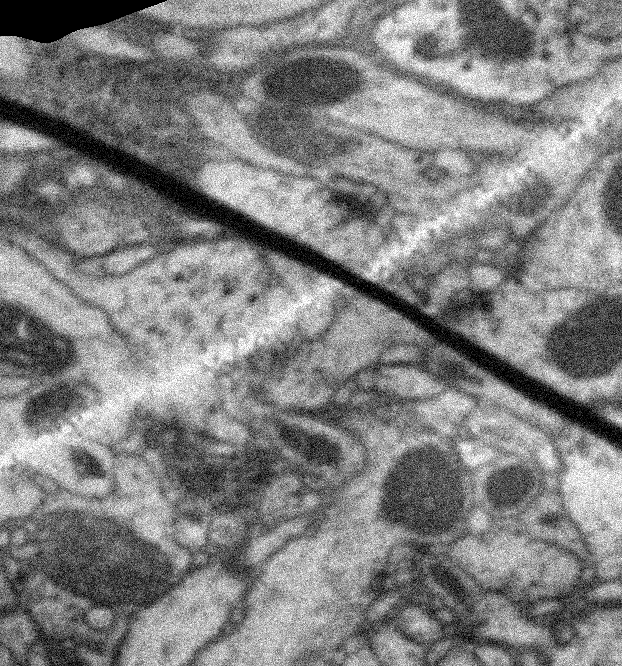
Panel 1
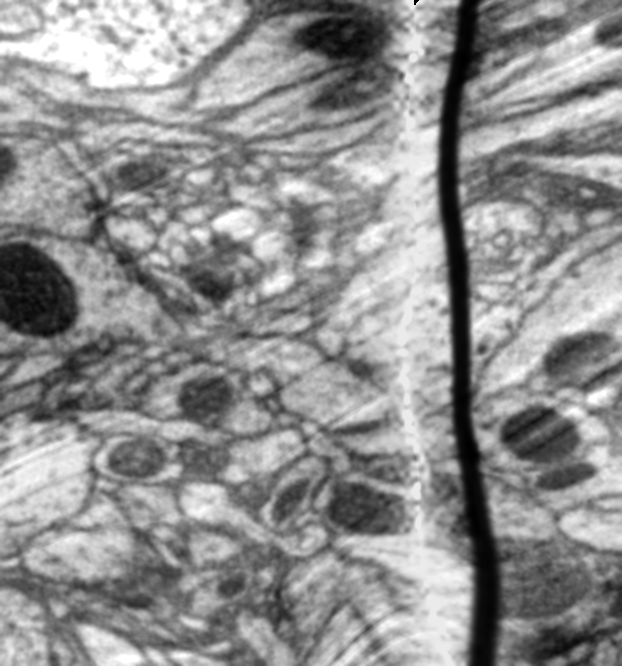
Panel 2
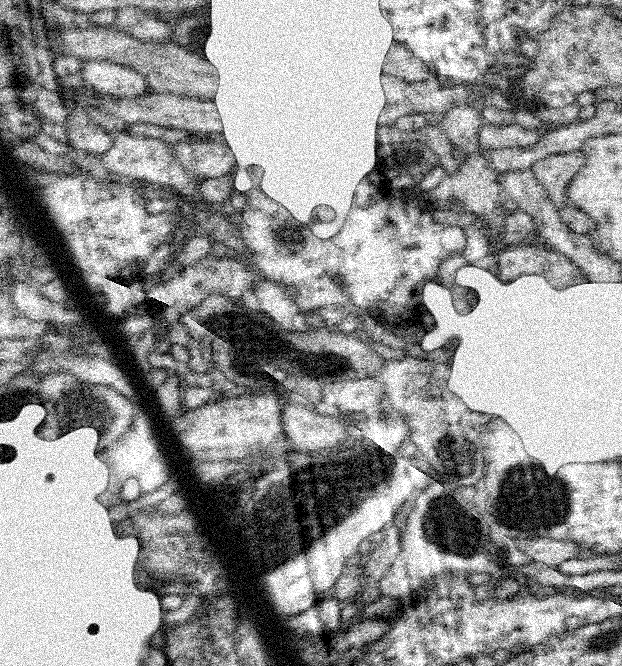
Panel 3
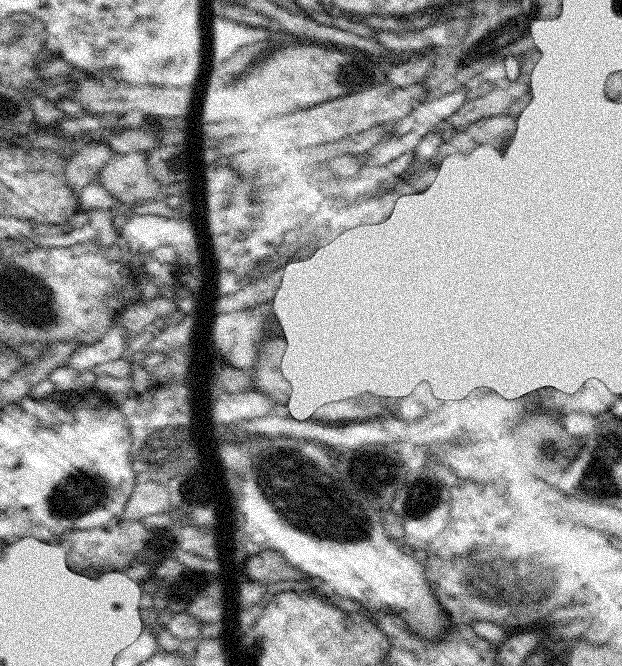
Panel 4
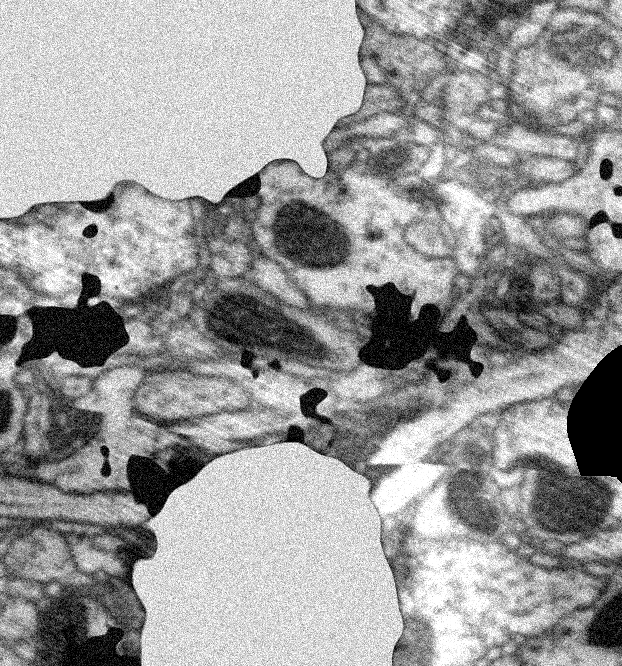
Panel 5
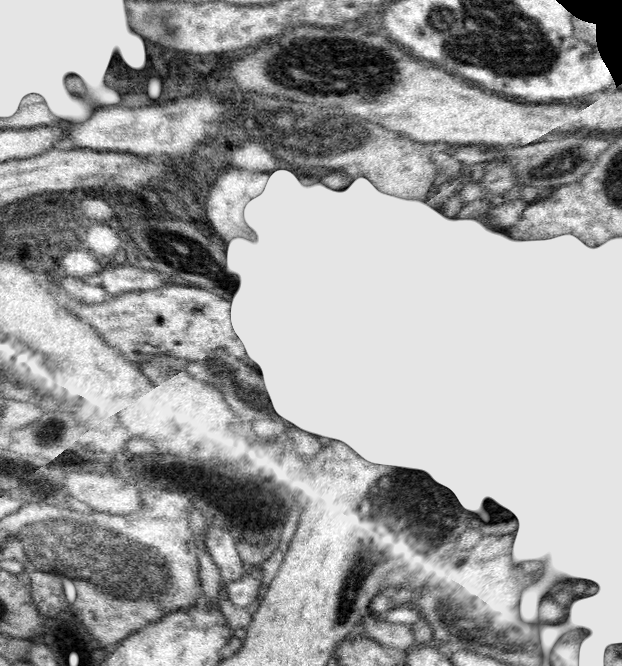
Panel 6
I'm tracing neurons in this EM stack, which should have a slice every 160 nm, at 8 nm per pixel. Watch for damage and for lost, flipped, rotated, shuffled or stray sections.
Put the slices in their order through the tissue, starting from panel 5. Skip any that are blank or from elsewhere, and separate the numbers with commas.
5, 3, 4, 2, 1, 6

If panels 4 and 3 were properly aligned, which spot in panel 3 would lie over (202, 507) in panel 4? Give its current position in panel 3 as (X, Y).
(449, 548)

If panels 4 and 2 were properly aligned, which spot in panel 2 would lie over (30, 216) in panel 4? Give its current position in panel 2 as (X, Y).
(38, 206)

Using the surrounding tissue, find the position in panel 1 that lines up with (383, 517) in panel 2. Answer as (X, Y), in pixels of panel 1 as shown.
(259, 523)

